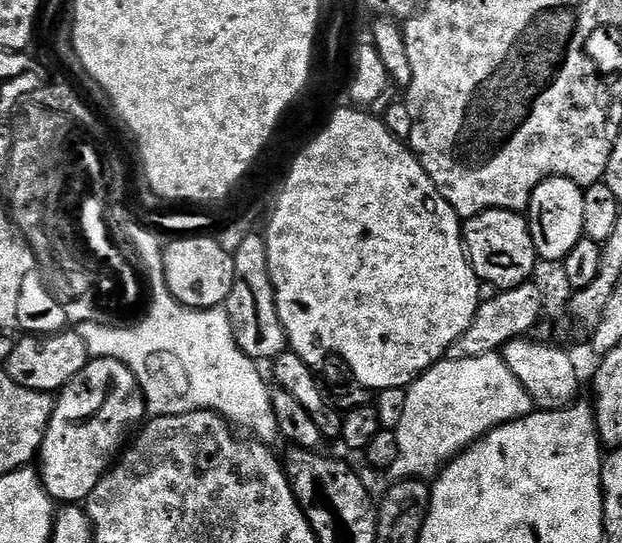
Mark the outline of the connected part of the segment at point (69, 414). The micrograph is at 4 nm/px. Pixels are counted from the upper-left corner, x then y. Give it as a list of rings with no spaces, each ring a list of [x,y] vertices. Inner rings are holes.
[[[114,358],[90,360],[83,372],[56,395],[51,420],[43,436],[39,475],[53,502],[81,504],[89,499],[103,475],[122,453],[131,431],[146,414],[145,397],[127,364]]]

